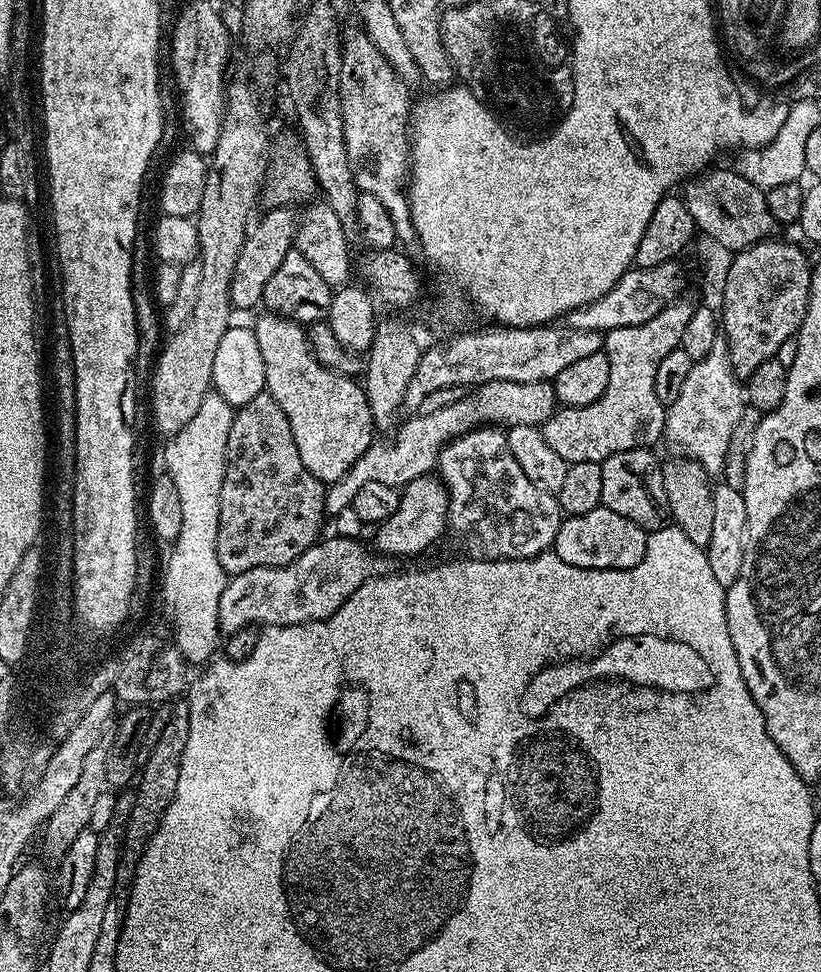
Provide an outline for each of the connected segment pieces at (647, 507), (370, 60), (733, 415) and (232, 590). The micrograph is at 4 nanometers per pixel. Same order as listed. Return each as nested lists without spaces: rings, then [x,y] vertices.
[[[635,448],[634,450],[622,450],[622,454],[610,454],[610,458],[601,460],[599,465],[602,470],[602,498],[601,505],[614,514],[622,514],[622,518],[630,518],[638,526],[642,526],[644,531],[656,532],[659,528],[665,527],[669,523],[667,494],[663,485],[663,470],[661,461],[656,461],[655,451],[652,448]]]
[[[359,35],[345,39],[340,53],[340,101],[346,154],[356,175],[357,189],[374,194],[386,206],[399,247],[408,257],[416,258],[421,255],[420,239],[414,230],[406,191],[410,175],[410,113],[414,107],[413,101],[408,101],[410,88],[394,74],[394,66],[386,62],[382,50],[370,42],[368,35]]]
[[[718,335],[714,338],[714,346],[710,346],[710,354],[693,363],[678,399],[667,405],[664,436],[670,443],[677,444],[687,459],[700,464],[707,473],[723,473],[730,434],[734,434],[734,426],[738,426],[738,418],[742,418],[745,406],[745,389],[730,366],[724,337]]]
[[[335,534],[329,536],[329,540],[324,538],[312,544],[286,566],[255,568],[232,576],[218,606],[221,629],[231,634],[252,625],[281,628],[325,620],[348,601],[358,586],[389,571],[389,561],[383,555],[368,553],[359,544],[359,539]]]

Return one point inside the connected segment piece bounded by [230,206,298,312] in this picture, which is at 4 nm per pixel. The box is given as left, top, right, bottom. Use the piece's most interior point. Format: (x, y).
(264, 247)

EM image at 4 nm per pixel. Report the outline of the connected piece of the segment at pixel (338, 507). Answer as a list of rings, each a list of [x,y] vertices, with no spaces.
[[[549,381],[486,382],[465,391],[463,398],[451,406],[434,410],[434,414],[409,415],[412,417],[405,424],[403,421],[391,438],[380,438],[384,440],[373,442],[346,475],[325,489],[325,513],[332,518],[342,514],[342,510],[351,507],[354,495],[368,482],[383,482],[386,486],[400,488],[414,478],[429,475],[437,467],[444,445],[457,440],[462,434],[481,426],[503,426],[505,429],[514,426],[543,426],[557,407],[556,390]]]

